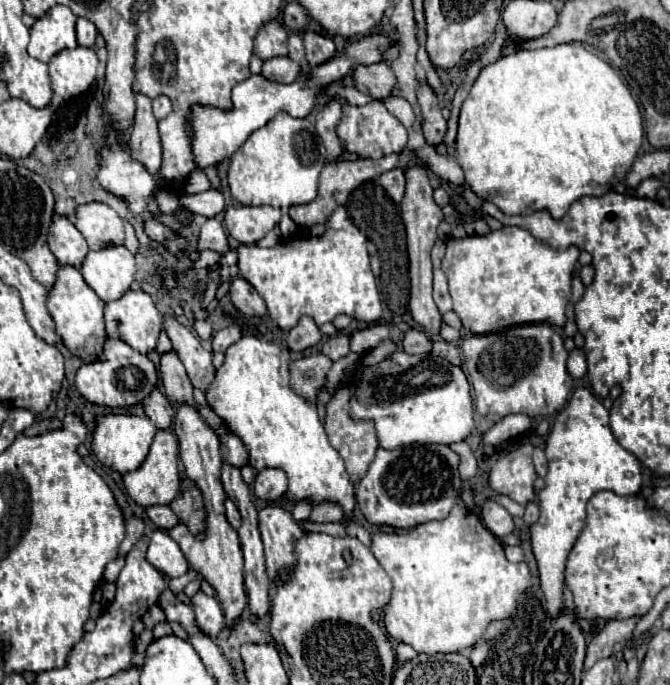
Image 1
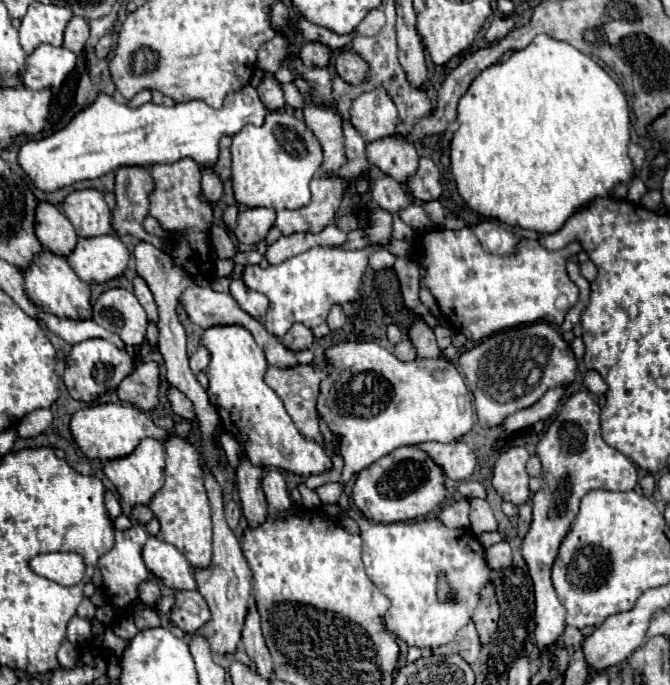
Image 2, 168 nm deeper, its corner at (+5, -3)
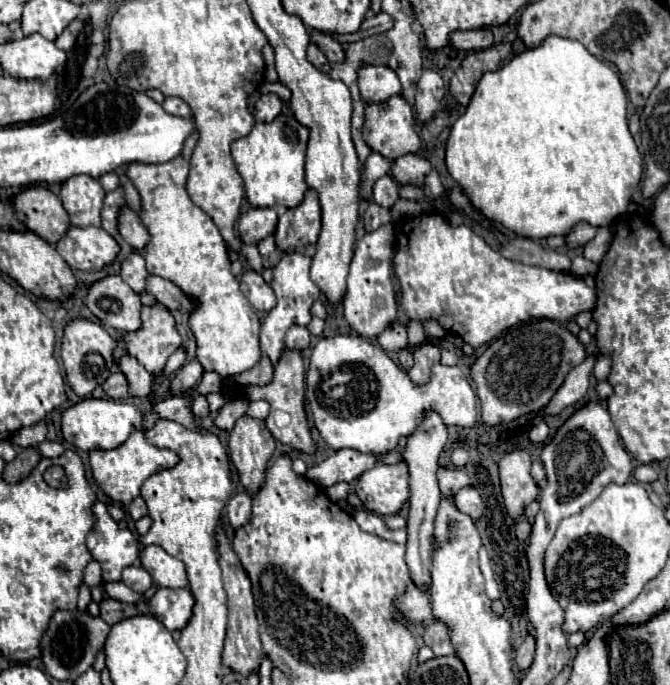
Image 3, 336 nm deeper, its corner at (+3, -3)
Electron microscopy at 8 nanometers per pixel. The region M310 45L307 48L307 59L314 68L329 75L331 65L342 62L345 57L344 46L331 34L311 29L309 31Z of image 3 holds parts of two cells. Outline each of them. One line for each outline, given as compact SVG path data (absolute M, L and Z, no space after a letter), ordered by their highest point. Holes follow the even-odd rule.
M311 29L309 31L310 42L314 43L321 52L328 57L333 65L336 62L342 62L345 57L344 46L341 45L331 34Z
M310 43L307 48L307 59L310 61L310 64L314 65L314 68L324 72L324 74L329 75L331 70L331 62L329 62L328 57L324 55L314 43Z

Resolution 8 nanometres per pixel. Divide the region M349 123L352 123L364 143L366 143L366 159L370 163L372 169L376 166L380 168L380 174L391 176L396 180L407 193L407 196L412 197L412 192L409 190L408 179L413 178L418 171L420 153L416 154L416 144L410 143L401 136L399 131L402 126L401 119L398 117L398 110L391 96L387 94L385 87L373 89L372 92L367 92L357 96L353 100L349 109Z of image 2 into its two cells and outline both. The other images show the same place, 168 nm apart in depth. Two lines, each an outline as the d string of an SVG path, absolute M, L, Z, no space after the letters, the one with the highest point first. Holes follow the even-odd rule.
M385 87L357 96L349 109L349 123L367 145L394 136L400 130L398 126L402 126L396 105Z
M397 132L394 136L383 138L366 145L366 159L372 169L380 168L380 174L391 176L412 197L408 179L413 178L418 171L420 153L416 154L416 144L410 143Z

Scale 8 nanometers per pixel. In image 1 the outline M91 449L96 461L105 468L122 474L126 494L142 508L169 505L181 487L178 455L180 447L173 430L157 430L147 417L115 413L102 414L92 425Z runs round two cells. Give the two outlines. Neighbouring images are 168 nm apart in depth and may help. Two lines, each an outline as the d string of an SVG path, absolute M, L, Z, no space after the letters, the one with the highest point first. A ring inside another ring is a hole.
M111 411L109 414L102 414L94 419L92 425L91 449L96 461L105 468L112 468L121 474L129 473L138 469L141 463L147 458L150 445L157 433L157 426L147 417L139 417L139 415L130 415L123 413L115 413Z
M158 430L145 461L141 463L138 469L122 474L123 485L125 485L128 497L142 508L152 507L153 505L169 505L179 493L181 487L177 462L179 454L180 447L173 430Z

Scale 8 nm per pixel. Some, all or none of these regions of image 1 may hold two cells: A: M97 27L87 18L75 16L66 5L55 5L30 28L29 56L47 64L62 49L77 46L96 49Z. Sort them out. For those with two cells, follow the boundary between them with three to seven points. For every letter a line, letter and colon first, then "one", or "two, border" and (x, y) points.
A: two, border (78, 16), (74, 24), (76, 43), (78, 45)

